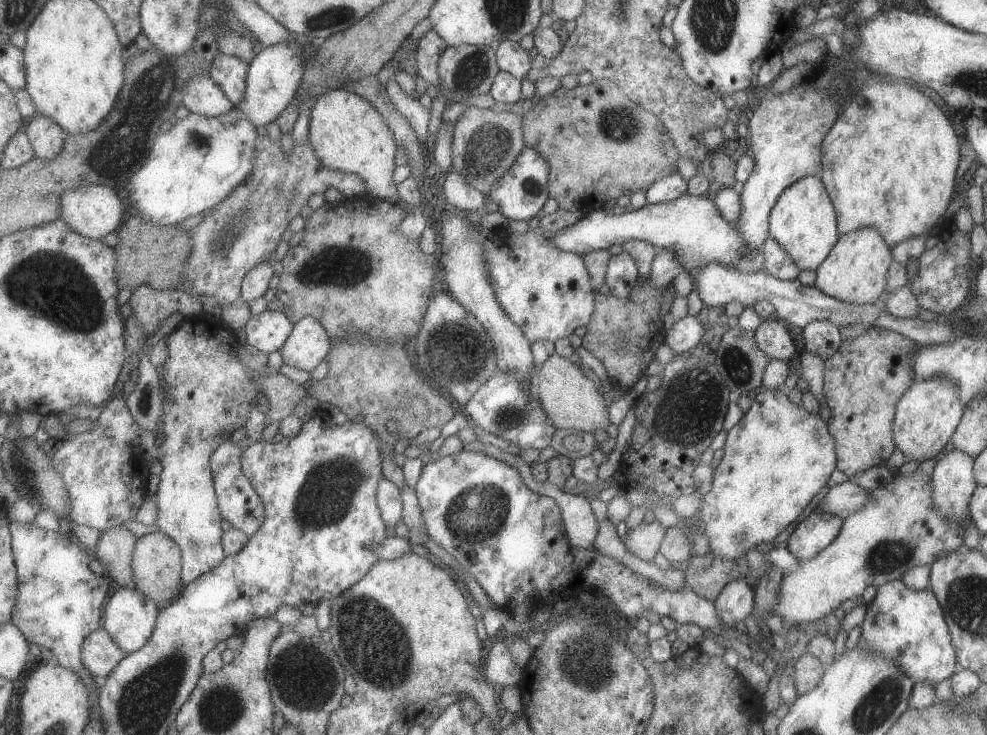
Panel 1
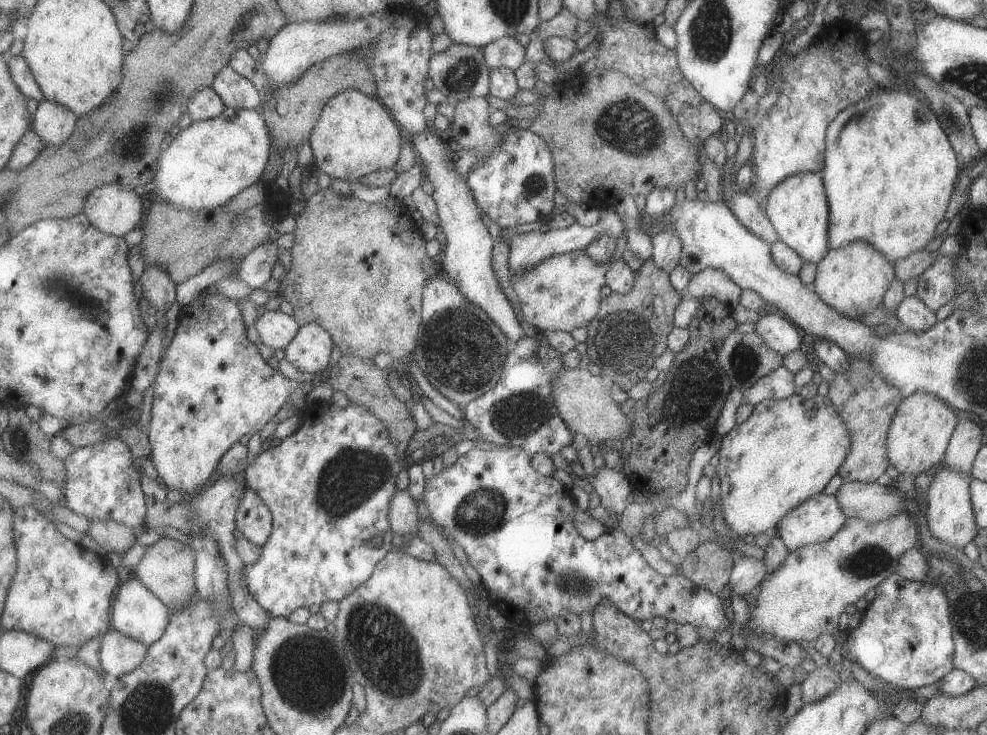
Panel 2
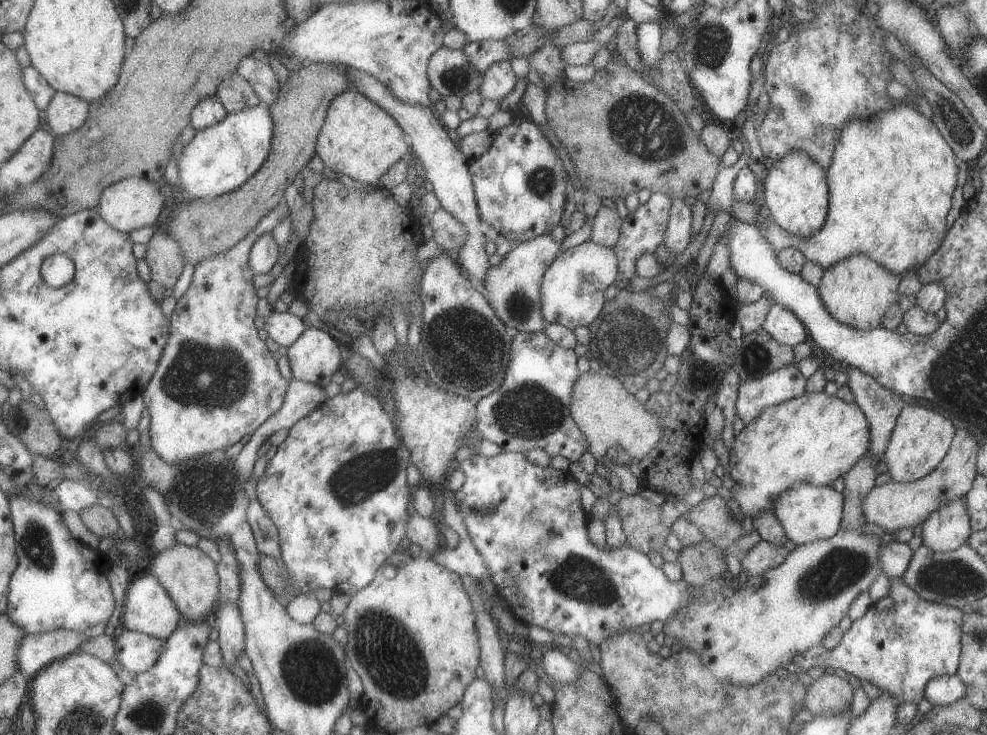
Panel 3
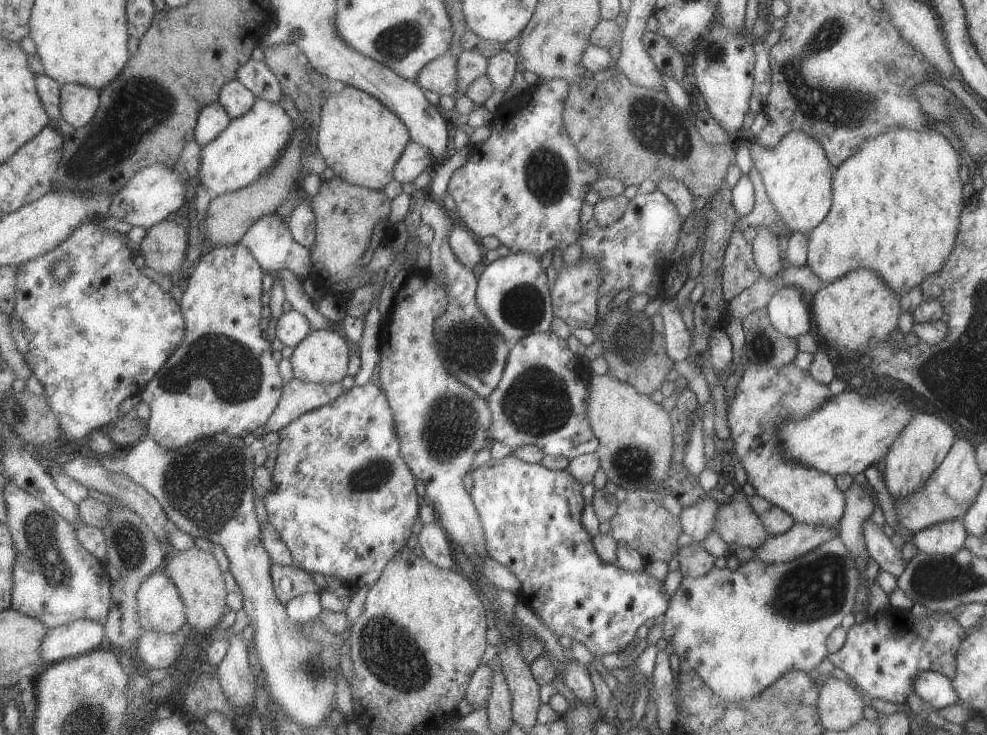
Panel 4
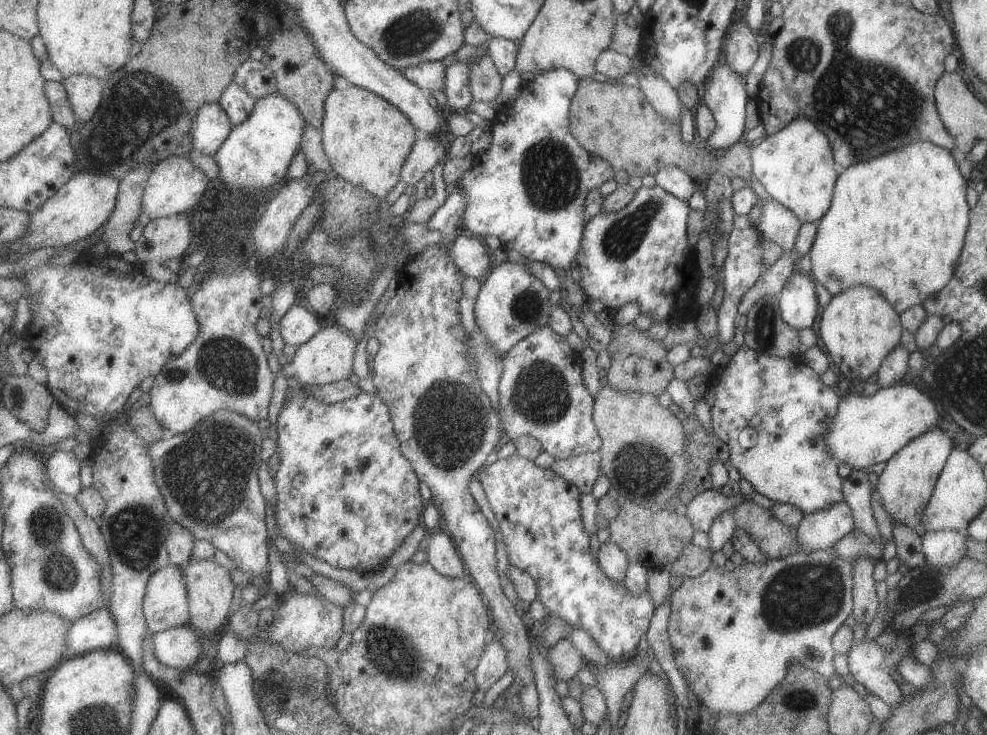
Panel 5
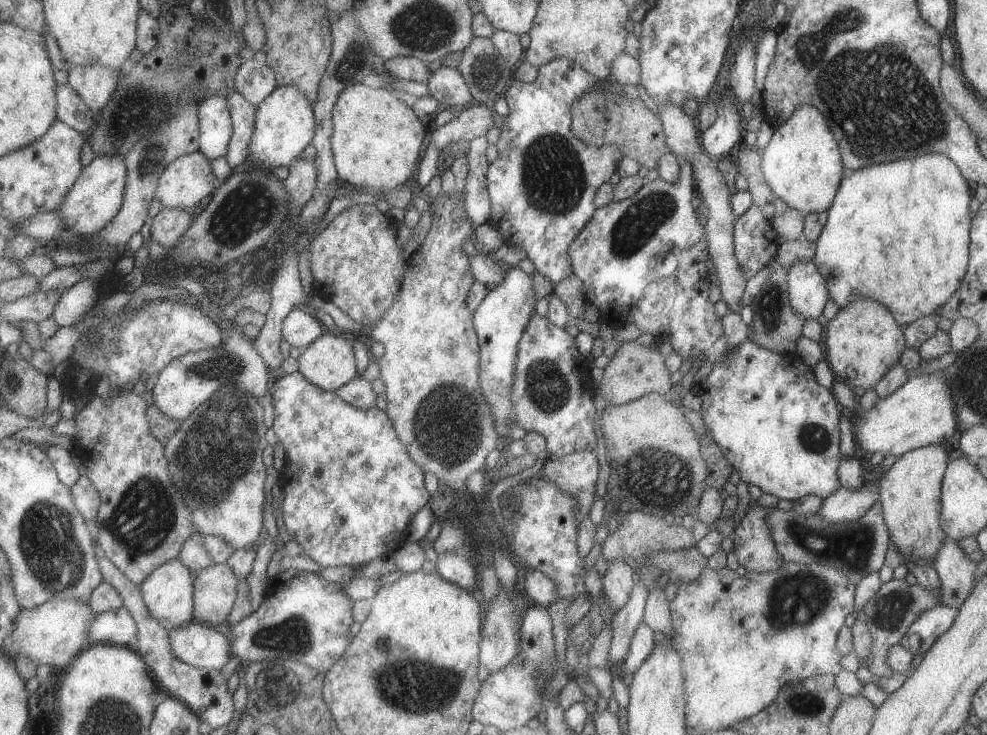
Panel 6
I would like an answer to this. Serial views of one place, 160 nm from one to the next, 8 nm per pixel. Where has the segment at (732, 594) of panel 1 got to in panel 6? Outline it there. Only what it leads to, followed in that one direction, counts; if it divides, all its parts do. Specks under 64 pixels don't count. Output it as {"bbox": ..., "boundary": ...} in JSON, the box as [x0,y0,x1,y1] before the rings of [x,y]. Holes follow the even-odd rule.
{"bbox":[819,480,879,523],"boundary":[[[879,480],[864,482],[855,490],[839,487],[823,499],[819,513],[828,523],[857,520],[879,498]]]}

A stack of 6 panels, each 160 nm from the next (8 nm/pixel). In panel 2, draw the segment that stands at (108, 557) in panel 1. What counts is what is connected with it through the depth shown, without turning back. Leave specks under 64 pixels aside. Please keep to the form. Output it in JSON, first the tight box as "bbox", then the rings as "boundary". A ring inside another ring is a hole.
{"bbox":[88,519,136,553],"boundary":[[[97,519],[90,524],[88,535],[107,552],[124,553],[135,542],[136,532],[116,520]]]}

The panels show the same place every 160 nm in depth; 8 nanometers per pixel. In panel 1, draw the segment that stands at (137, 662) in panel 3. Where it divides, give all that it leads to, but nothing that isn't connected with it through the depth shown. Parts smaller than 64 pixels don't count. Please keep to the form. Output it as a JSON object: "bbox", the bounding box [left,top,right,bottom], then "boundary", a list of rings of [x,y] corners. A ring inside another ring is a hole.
{"bbox":[81,628,127,682],"boundary":[[[104,628],[93,632],[92,636],[87,636],[81,648],[84,666],[103,682],[127,656]]]}

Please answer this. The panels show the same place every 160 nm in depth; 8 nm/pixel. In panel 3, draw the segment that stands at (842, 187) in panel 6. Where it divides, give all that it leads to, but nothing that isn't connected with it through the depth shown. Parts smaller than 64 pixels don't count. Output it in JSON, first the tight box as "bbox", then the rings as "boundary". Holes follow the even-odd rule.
{"bbox":[755,102,958,276],"boundary":[[[896,102],[890,111],[879,111],[869,119],[852,119],[844,124],[840,132],[841,134],[838,134],[836,143],[834,144],[830,165],[826,168],[828,211],[821,228],[818,228],[817,232],[814,232],[811,236],[802,237],[783,230],[768,215],[758,219],[755,226],[761,230],[762,235],[773,250],[781,250],[785,247],[794,248],[801,252],[807,261],[818,264],[823,270],[833,266],[840,260],[849,258],[851,255],[865,255],[877,264],[880,264],[883,268],[886,268],[889,272],[901,276],[905,271],[909,271],[911,268],[923,264],[939,248],[939,245],[942,244],[945,233],[948,231],[945,216],[949,212],[951,194],[953,194],[953,189],[956,187],[955,184],[957,184],[957,176],[955,174],[957,174],[958,161],[951,148],[947,146],[947,143],[943,140],[941,134],[939,134],[938,128],[920,112],[909,108],[908,102]]]}

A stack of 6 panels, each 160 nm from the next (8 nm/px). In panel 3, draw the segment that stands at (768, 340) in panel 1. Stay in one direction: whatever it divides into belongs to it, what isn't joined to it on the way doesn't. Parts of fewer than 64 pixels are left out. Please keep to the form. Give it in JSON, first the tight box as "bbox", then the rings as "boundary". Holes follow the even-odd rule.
{"bbox":[762,303,808,347],"boundary":[[[772,303],[763,320],[762,329],[779,344],[794,347],[797,343],[808,340],[803,323],[789,309]]]}

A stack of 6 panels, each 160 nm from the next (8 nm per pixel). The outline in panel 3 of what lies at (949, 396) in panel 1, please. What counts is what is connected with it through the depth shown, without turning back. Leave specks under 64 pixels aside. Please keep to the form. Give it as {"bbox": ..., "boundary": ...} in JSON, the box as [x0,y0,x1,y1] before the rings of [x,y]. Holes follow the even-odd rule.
{"bbox":[884,401,954,483],"boundary":[[[918,401],[916,404],[901,405],[894,429],[891,431],[884,455],[884,461],[890,480],[896,483],[916,481],[929,474],[941,462],[951,444],[954,432],[953,424],[931,410],[931,406]]]}

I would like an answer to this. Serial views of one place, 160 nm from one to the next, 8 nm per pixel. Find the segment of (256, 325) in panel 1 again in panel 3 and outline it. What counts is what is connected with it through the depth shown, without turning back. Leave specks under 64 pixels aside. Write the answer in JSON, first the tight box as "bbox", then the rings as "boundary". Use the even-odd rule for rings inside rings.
{"bbox":[265,312,308,346],"boundary":[[[273,312],[265,317],[265,330],[281,346],[294,345],[308,329],[308,324],[291,312]]]}

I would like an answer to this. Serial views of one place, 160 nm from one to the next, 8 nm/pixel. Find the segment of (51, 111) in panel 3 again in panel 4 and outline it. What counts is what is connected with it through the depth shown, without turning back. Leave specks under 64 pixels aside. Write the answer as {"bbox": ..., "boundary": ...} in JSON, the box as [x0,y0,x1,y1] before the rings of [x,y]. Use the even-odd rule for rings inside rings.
{"bbox":[62,83,101,129],"boundary":[[[79,83],[62,85],[62,113],[73,129],[89,124],[101,106],[98,88]]]}

